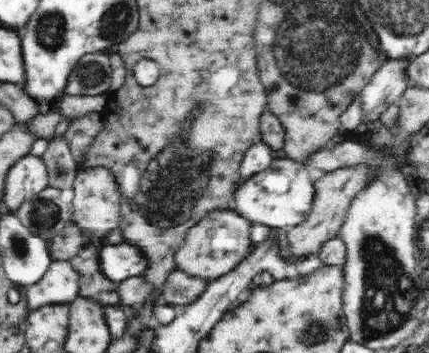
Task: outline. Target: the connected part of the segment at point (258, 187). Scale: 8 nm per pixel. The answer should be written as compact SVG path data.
M288 158L275 159L268 168L250 176L236 189L233 209L253 224L272 228L292 228L310 214L314 191L314 182L303 164Z

